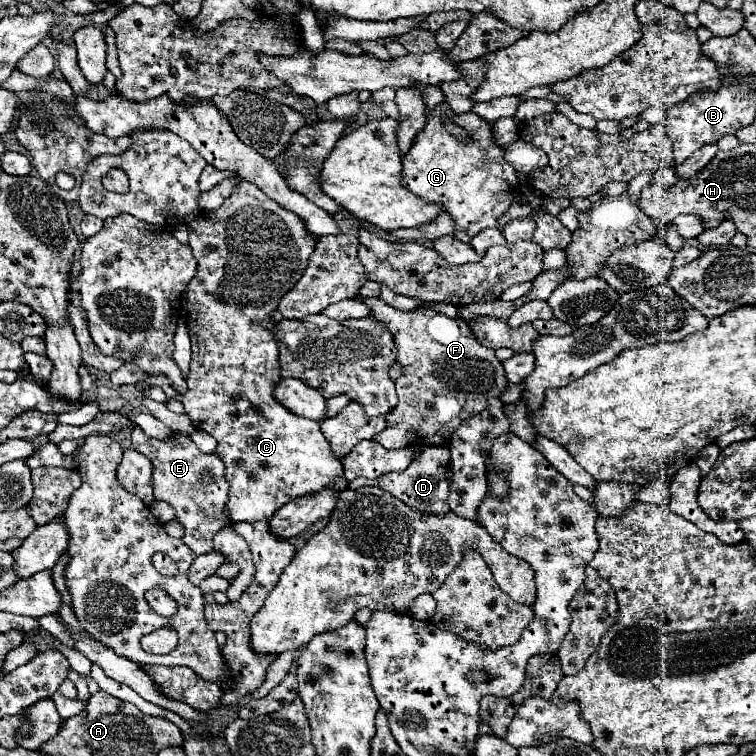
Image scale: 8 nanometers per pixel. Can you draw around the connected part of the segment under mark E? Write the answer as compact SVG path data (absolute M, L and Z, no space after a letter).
M139 426L131 432L133 450L147 456L155 468L153 490L155 498L171 504L177 512L177 520L185 526L183 542L195 550L195 554L207 554L213 550L213 536L229 524L225 504L229 500L229 482L225 480L225 464L217 454L203 454L195 442L185 434L173 434L165 440L149 438Z

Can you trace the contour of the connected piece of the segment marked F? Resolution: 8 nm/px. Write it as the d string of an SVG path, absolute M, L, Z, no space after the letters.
M357 296L357 300L365 302L371 310L371 316L381 322L391 334L393 342L397 346L397 358L395 362L401 364L401 378L395 382L399 402L397 406L387 414L387 428L373 438L383 448L405 448L405 446L445 446L453 430L465 420L467 416L475 416L487 408L487 398L501 396L501 392L507 386L503 364L495 358L495 352L491 348L481 346L473 332L469 330L467 322L461 318L447 318L431 308L415 308L409 312L391 308L381 298L365 298Z

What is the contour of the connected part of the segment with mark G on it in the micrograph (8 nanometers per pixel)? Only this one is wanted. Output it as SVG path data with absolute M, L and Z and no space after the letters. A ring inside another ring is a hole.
M441 104L437 110L429 112L425 130L417 134L411 150L403 156L401 184L409 192L419 194L421 200L443 206L443 210L451 214L455 222L453 238L469 244L471 238L481 230L497 228L501 214L505 214L511 202L519 196L517 172L503 160L503 152L505 150L493 142L493 128L477 114L467 112L455 116L447 104ZM443 116L453 122L463 122L465 130L471 132L469 142L451 136L441 122Z

